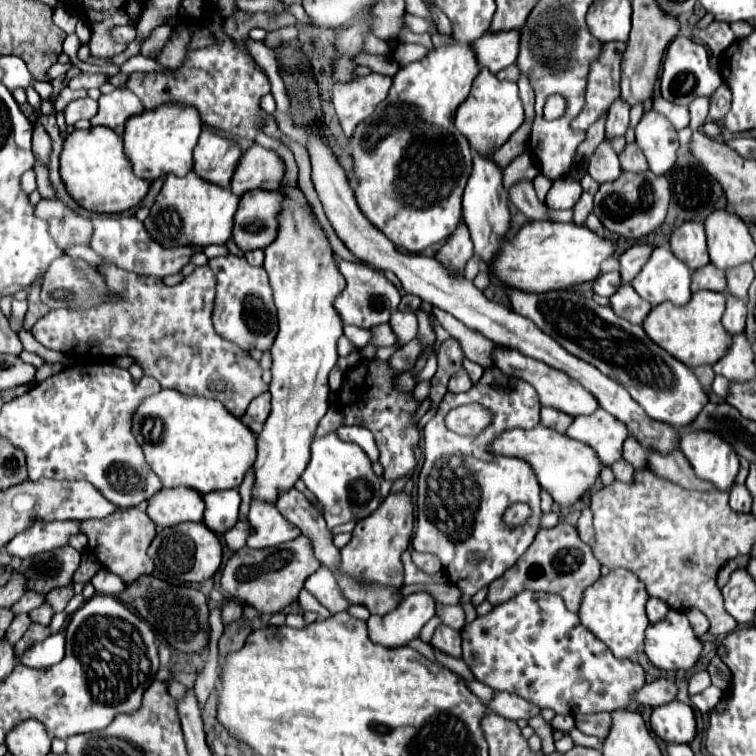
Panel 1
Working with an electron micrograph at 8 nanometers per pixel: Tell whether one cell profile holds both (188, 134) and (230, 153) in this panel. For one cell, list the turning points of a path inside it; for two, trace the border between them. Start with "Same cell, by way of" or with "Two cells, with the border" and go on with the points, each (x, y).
Two cells, with the border (193, 170), (193, 151), (195, 145), (197, 145), (197, 141), (199, 140), (200, 134), (202, 133), (202, 128), (205, 127)

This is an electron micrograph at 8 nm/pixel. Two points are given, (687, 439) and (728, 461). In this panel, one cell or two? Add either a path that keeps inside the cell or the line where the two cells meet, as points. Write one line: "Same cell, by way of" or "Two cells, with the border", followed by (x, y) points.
Same cell, by way of (709, 448)

